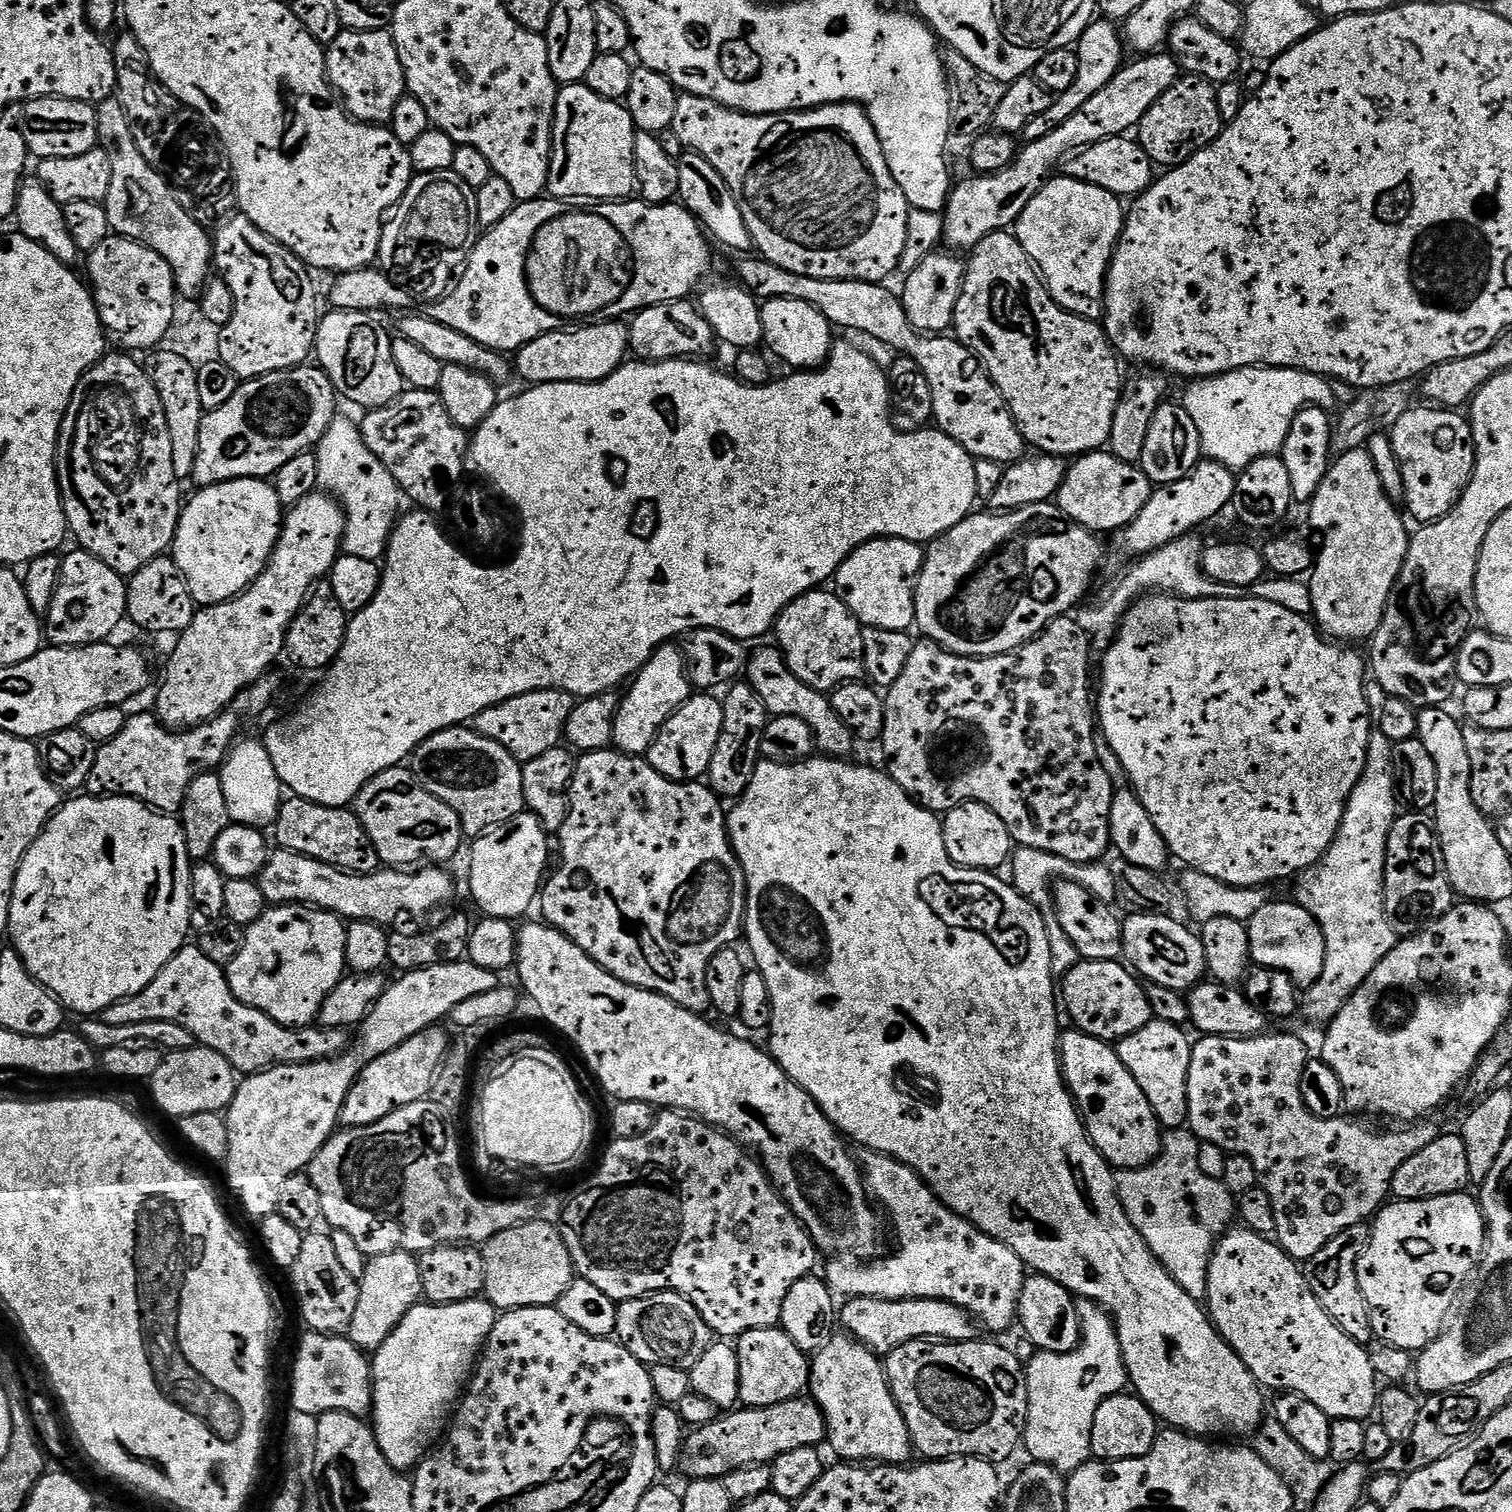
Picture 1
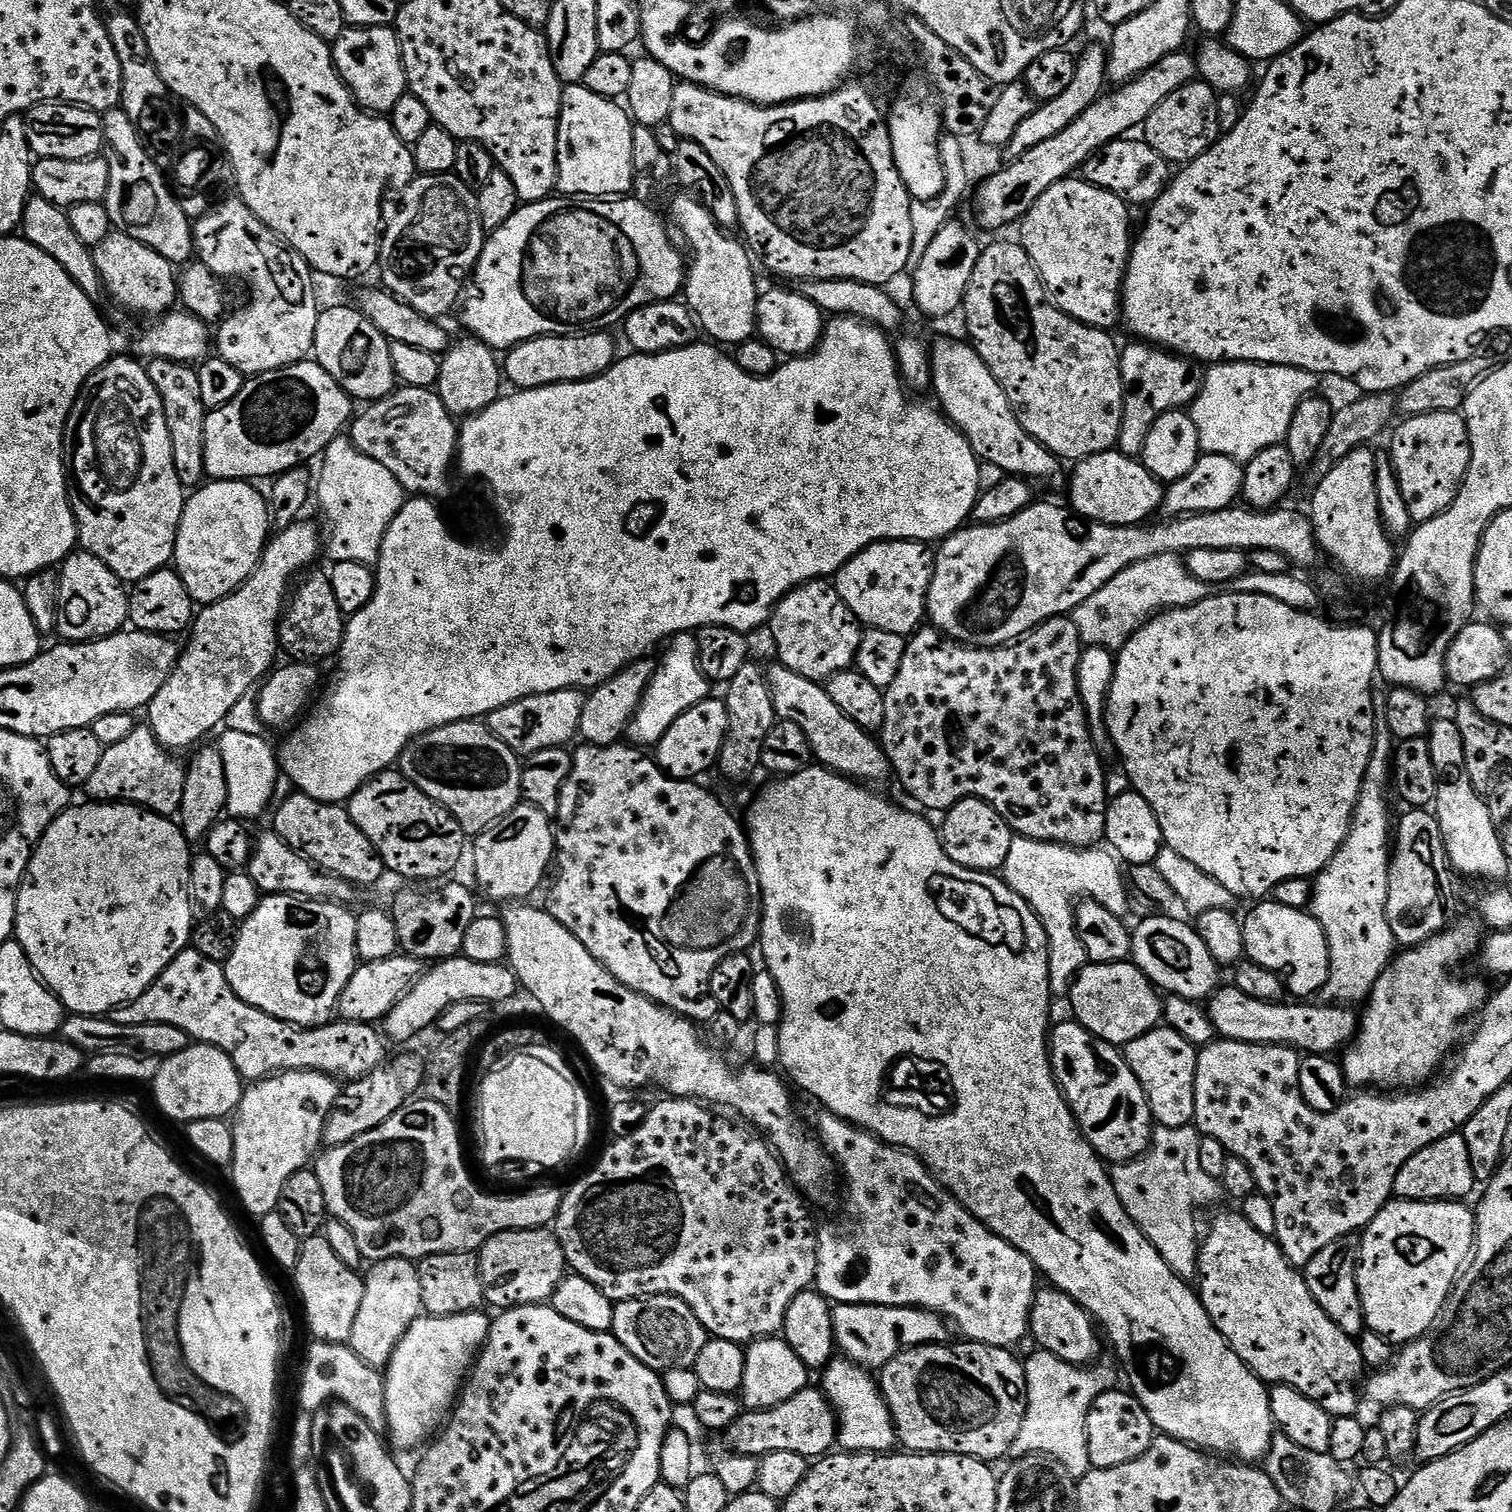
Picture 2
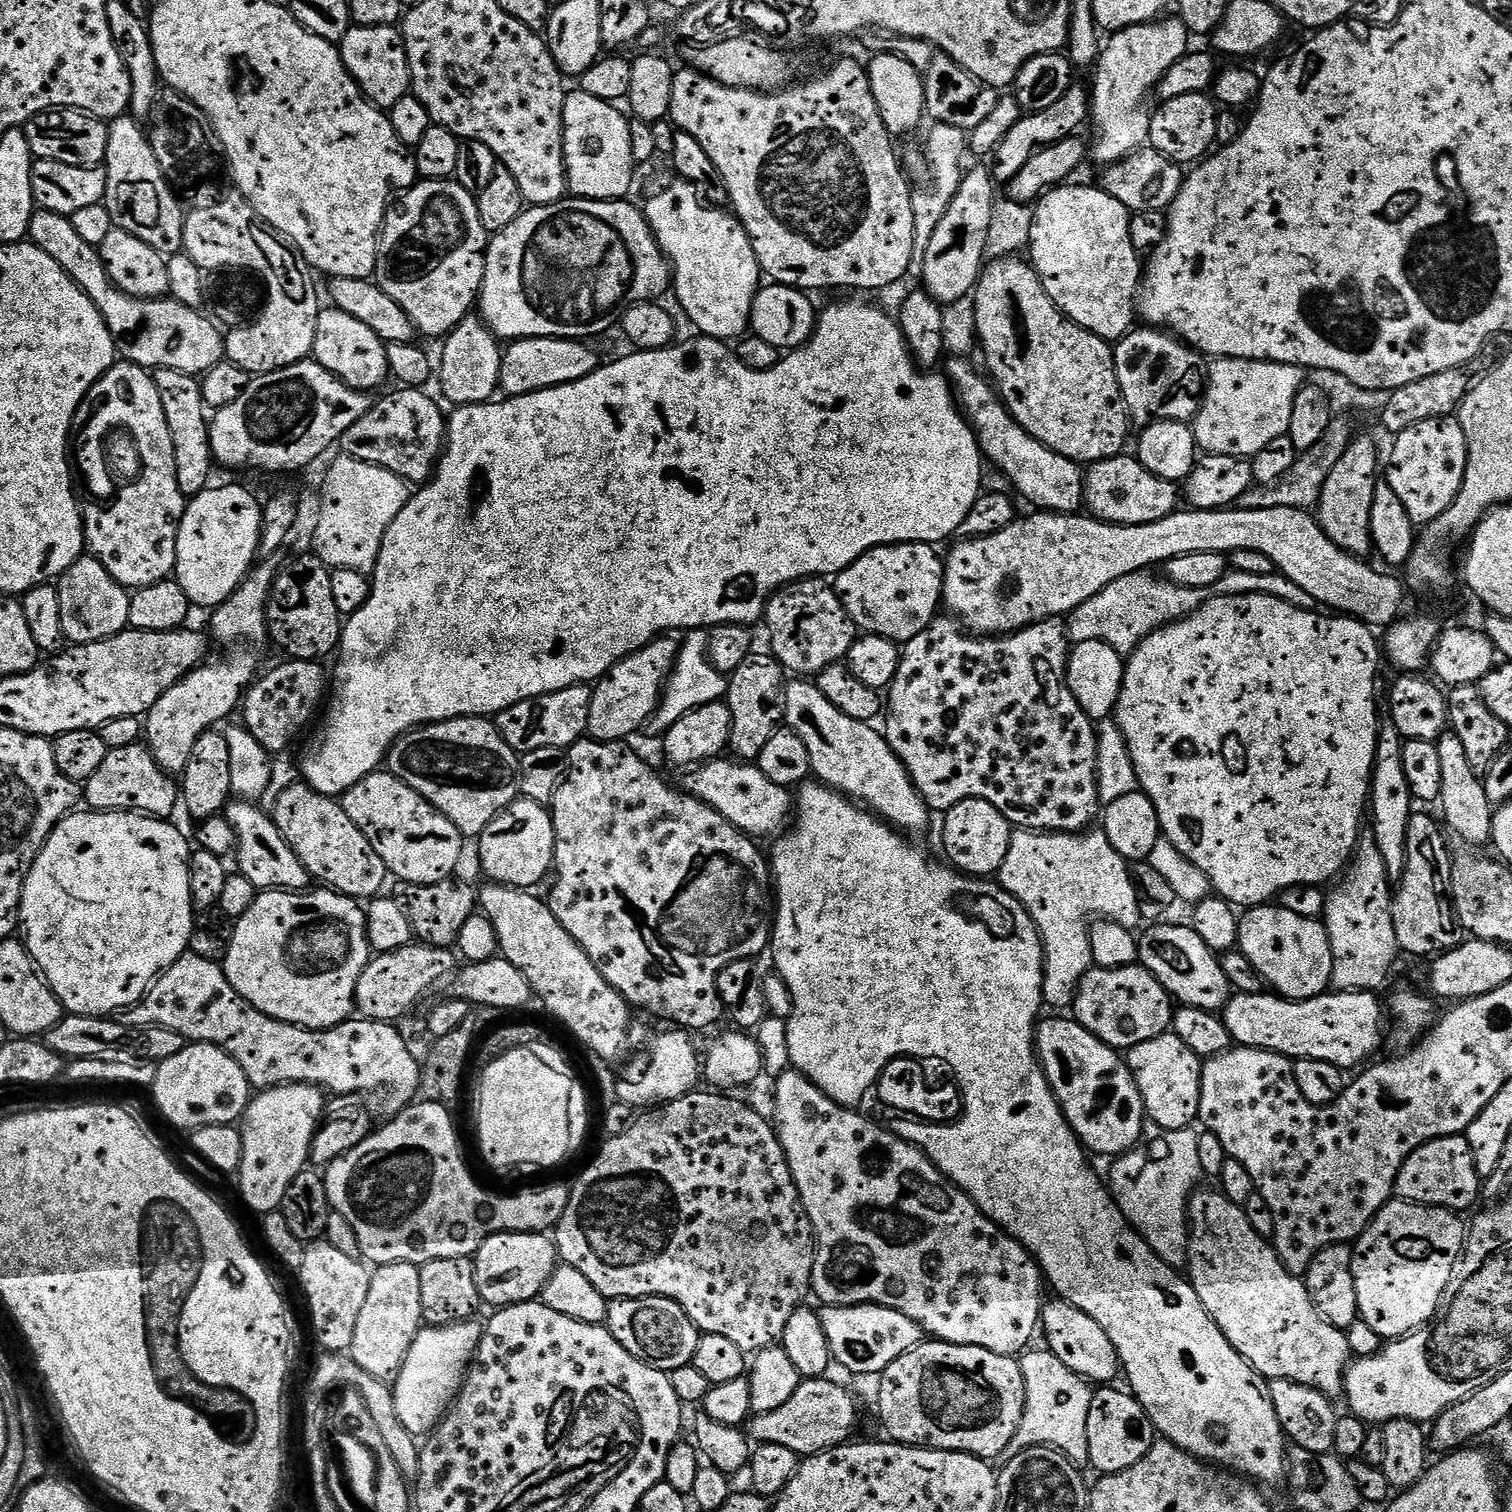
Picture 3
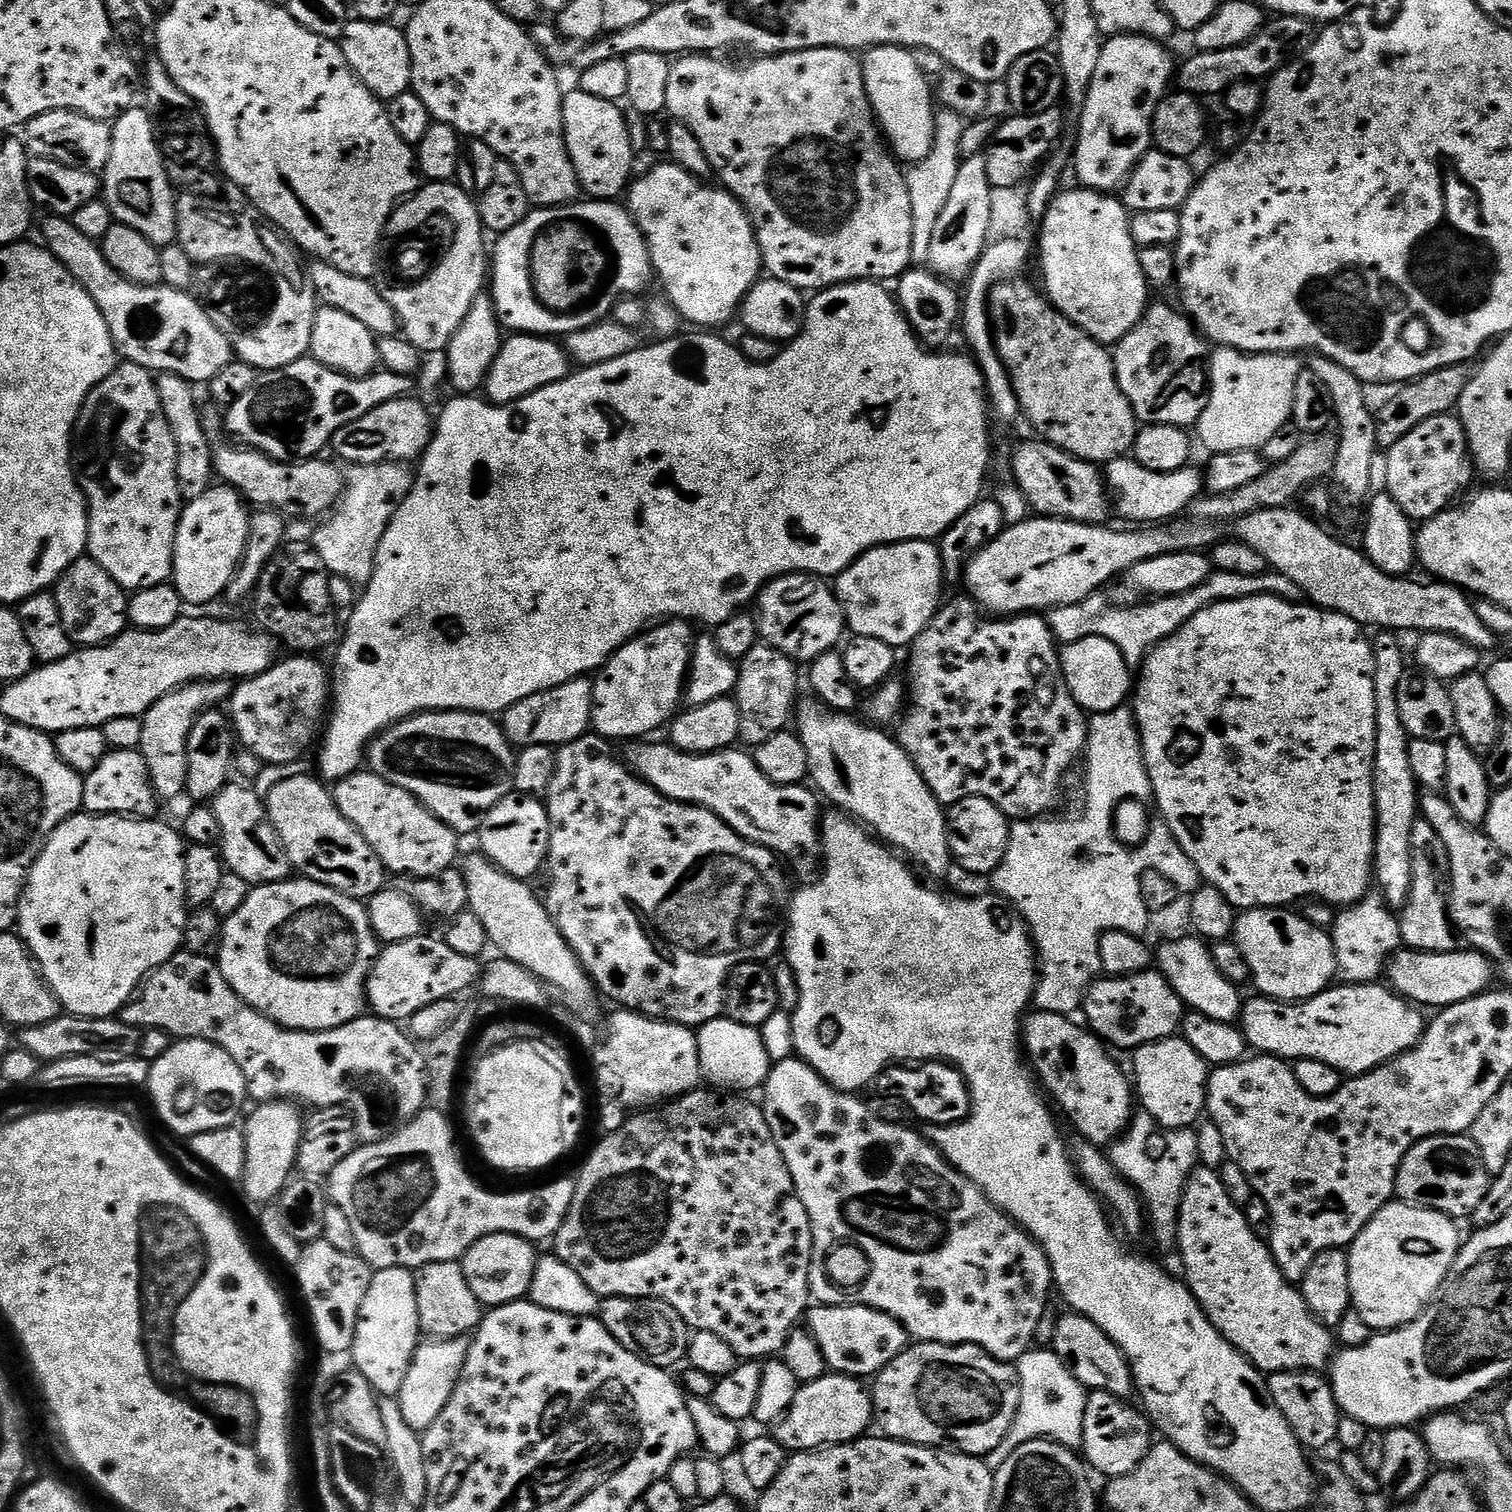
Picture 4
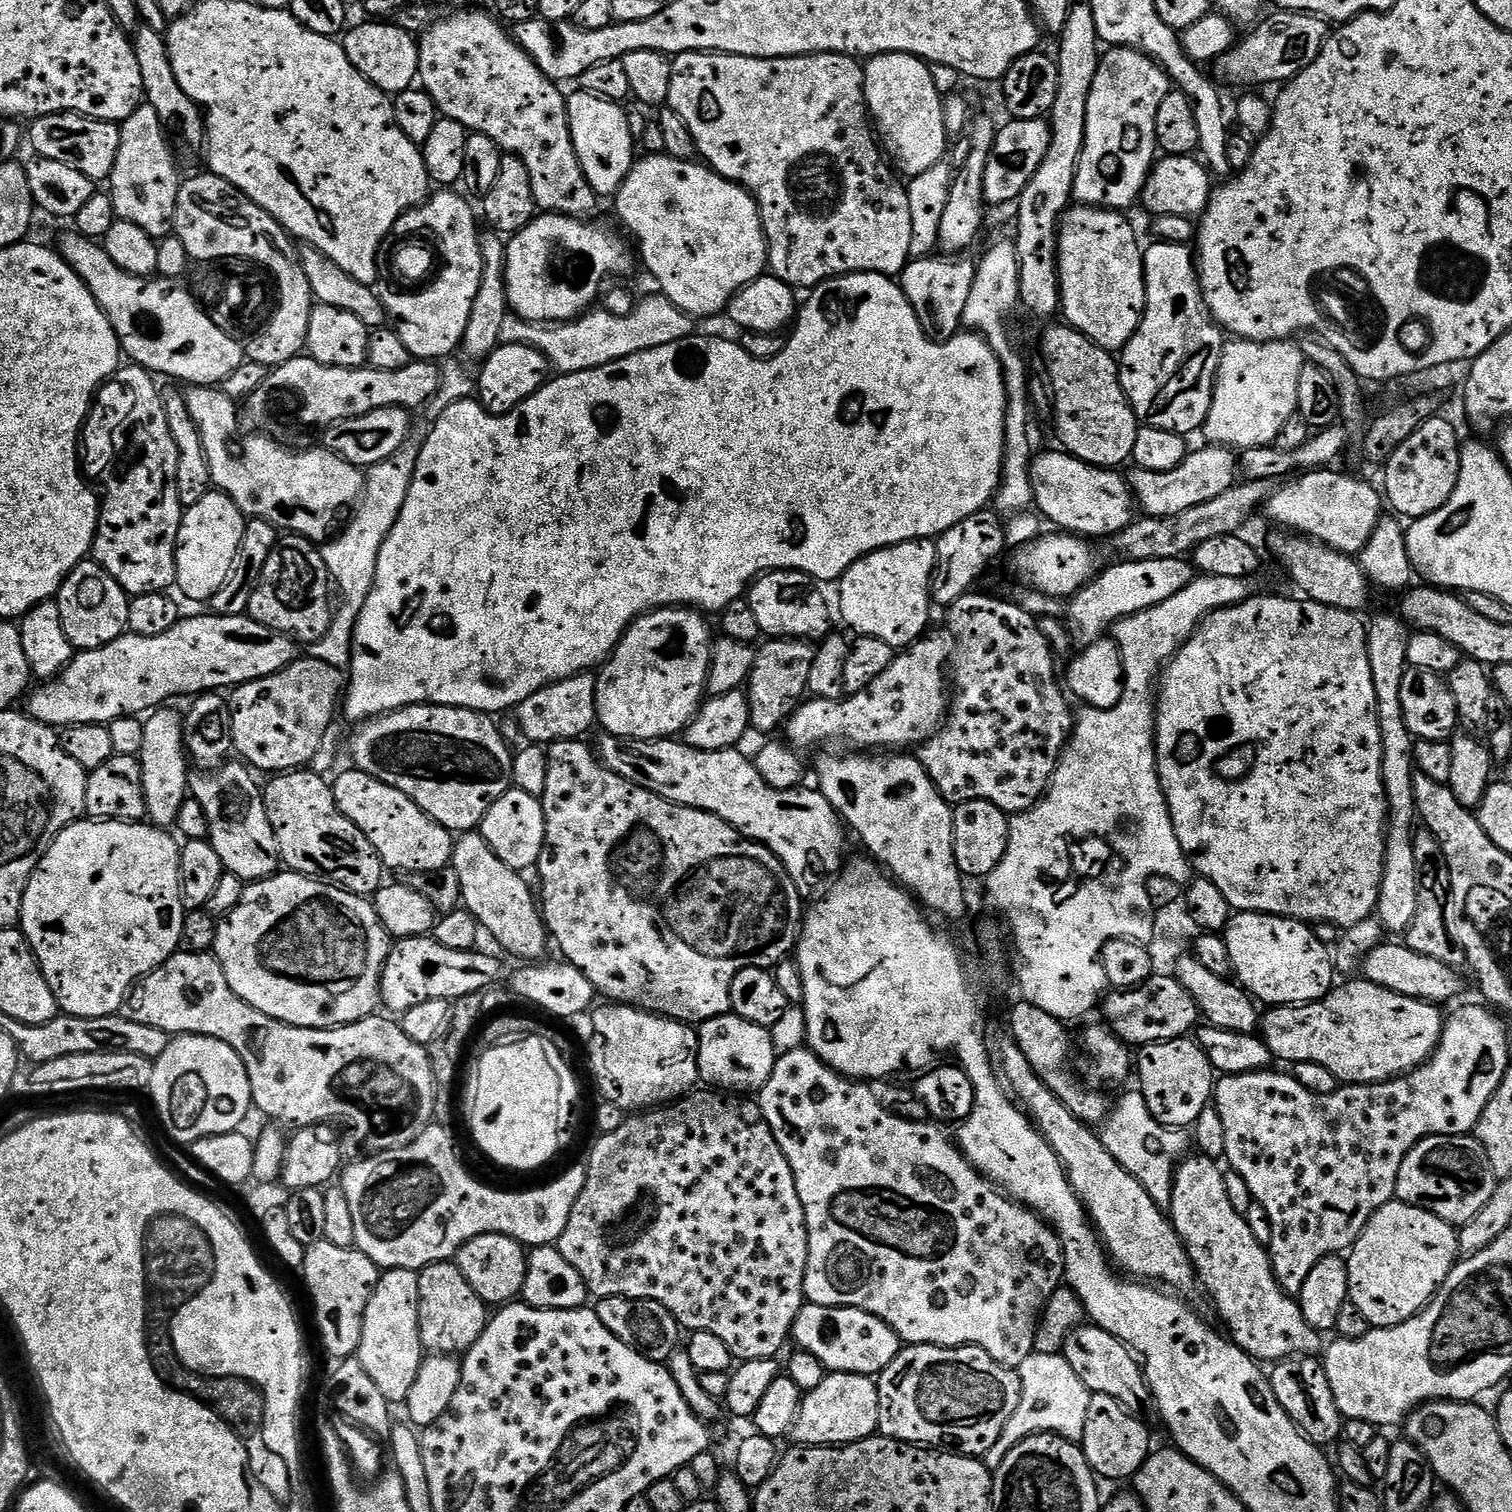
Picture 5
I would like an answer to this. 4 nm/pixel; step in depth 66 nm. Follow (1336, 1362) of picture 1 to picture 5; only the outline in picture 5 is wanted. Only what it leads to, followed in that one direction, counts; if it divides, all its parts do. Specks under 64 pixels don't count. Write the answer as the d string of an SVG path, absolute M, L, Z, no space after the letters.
M1192 1155L1177 1167L1176 1183L1172 1185L1170 1219L1185 1250L1188 1251L1199 1287L1204 1287L1208 1291L1221 1322L1228 1327L1227 1335L1232 1343L1237 1344L1247 1356L1257 1362L1279 1362L1289 1360L1297 1354L1319 1353L1321 1333L1312 1329L1310 1322L1306 1322L1299 1303L1284 1292L1276 1281L1276 1275L1272 1273L1272 1258L1267 1247L1260 1244L1258 1238L1254 1238L1245 1213L1234 1210L1230 1197L1226 1194L1225 1169L1219 1168L1221 1165L1209 1156Z

